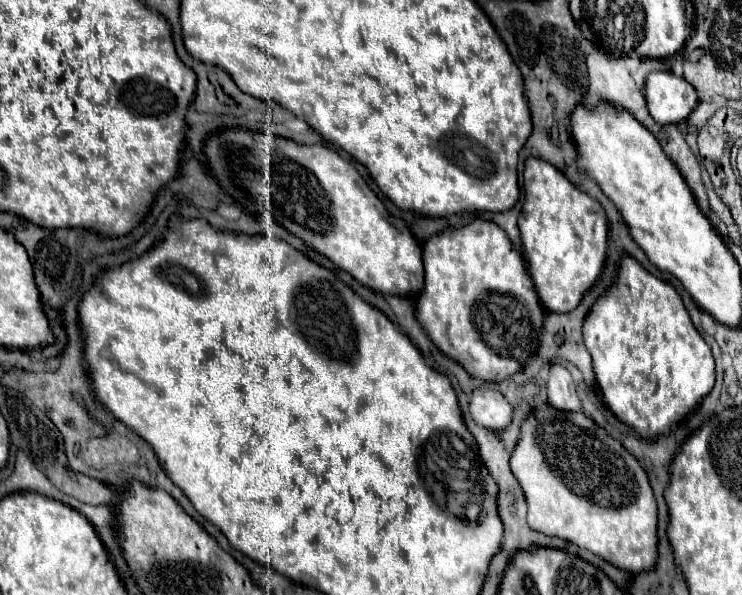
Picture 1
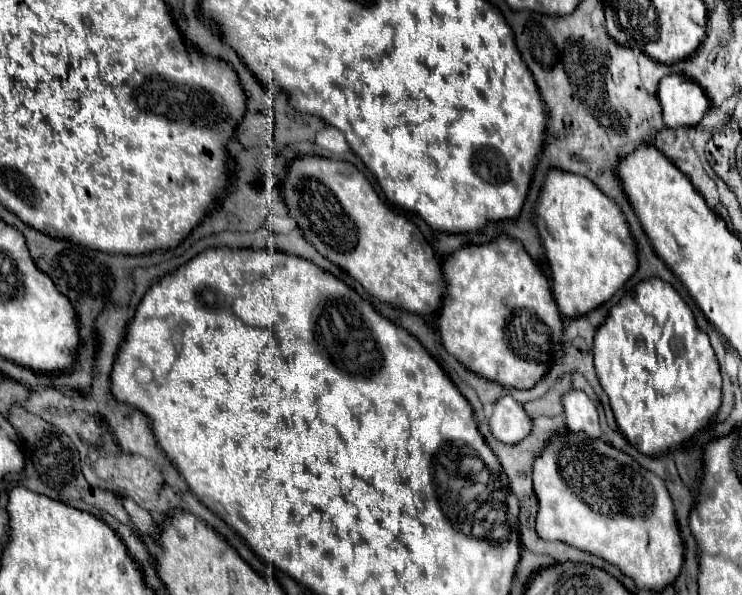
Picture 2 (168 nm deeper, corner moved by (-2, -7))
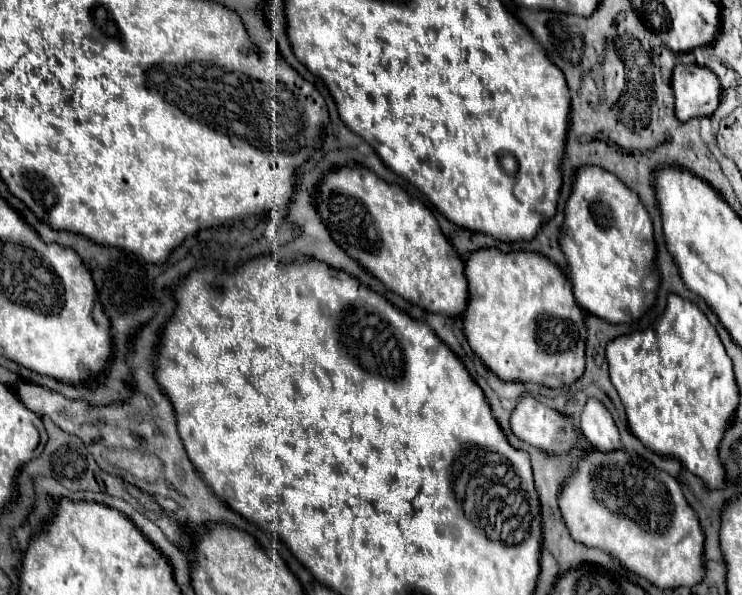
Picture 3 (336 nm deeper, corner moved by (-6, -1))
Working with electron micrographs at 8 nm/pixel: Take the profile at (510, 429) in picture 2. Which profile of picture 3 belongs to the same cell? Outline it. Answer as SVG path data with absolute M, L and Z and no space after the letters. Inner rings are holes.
M534 397L518 401L510 425L518 439L550 455L566 455L578 443L578 431L574 431L570 419L556 409L542 405Z

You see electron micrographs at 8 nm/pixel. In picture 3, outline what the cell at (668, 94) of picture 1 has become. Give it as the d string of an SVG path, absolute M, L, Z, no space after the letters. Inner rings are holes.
M678 65L672 75L676 97L676 117L688 121L692 117L710 117L722 97L716 73L702 65Z

